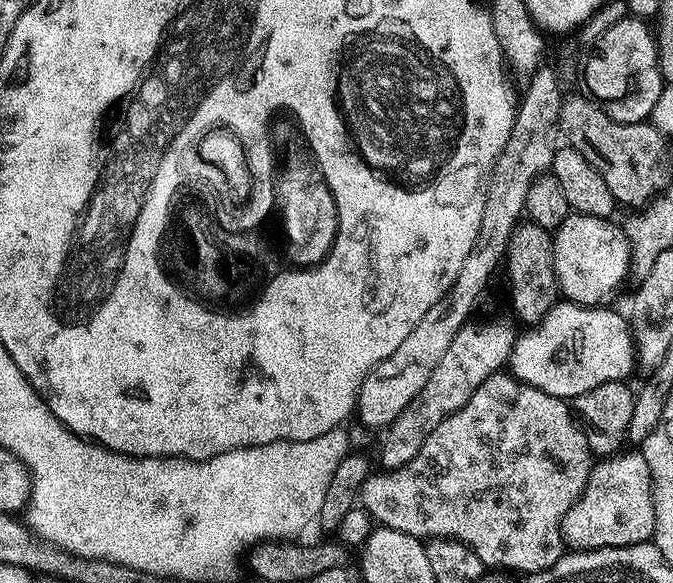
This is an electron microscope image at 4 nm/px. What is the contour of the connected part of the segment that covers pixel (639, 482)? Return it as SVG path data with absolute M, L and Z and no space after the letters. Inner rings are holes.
M628 450L623 454L613 454L593 463L592 473L578 502L562 520L564 543L569 549L581 552L594 552L599 548L626 548L631 544L647 544L656 531L654 516L654 494L652 493L652 474L646 466L643 451Z

